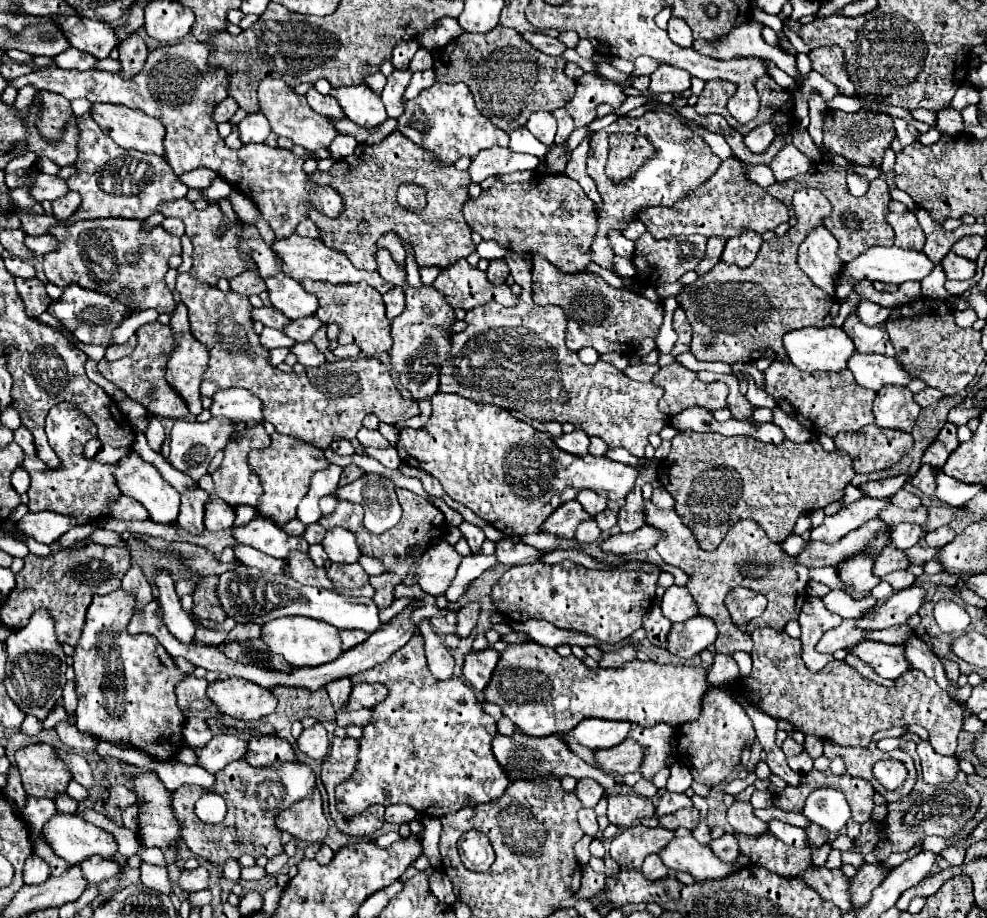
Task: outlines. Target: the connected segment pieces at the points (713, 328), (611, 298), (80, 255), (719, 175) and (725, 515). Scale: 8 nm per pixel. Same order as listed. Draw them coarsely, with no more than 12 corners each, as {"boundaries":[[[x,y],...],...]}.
{"boundaries":[[[822,192],[794,194],[798,224],[748,268],[718,262],[676,296],[708,362],[782,360],[782,336],[828,326],[798,244]],[[532,256],[536,306],[560,306],[570,350],[632,354],[664,308]],[[142,220],[48,228],[44,276],[174,312],[164,284],[180,238]],[[736,157],[674,208],[638,214],[654,238],[724,240],[788,222]],[[680,430],[658,466],[702,550],[842,500],[848,452]]]}

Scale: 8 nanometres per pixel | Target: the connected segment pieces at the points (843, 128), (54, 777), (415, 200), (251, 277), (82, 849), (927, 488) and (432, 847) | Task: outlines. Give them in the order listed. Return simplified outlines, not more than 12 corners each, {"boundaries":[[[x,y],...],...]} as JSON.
{"boundaries":[[[828,110],[824,144],[880,166],[896,136],[888,114]],[[48,744],[16,750],[28,796],[64,794],[72,774]],[[402,184],[397,200],[404,208],[418,210],[424,204],[422,188]],[[242,272],[230,290],[244,296],[266,292],[258,272]],[[68,814],[42,828],[54,854],[78,864],[92,854],[114,856],[116,840]],[[920,466],[910,484],[922,494],[934,494],[932,466]],[[422,816],[424,854],[440,868],[440,820]]]}

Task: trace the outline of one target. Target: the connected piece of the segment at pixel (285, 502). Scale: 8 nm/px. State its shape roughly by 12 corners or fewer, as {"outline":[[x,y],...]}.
{"outline":[[274,432],[248,466],[264,494],[256,510],[276,524],[296,518],[324,452]]}

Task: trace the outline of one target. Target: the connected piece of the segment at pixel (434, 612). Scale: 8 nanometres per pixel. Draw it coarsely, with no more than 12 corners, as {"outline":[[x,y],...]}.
{"outline":[[426,596],[425,606],[412,613],[418,625],[424,618],[445,616],[449,609],[439,609],[432,596]]}

